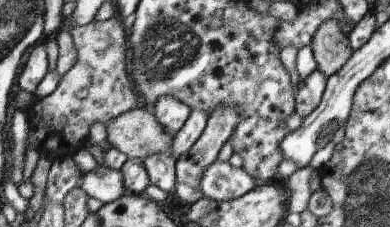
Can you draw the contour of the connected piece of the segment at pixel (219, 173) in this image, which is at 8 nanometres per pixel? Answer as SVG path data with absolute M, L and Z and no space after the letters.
M216 161L207 168L201 188L204 197L220 202L241 197L259 184L243 167L235 168L228 161Z

